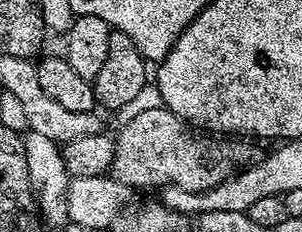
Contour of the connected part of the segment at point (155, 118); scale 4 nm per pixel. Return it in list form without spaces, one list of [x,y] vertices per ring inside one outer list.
[[[162,104],[140,112],[122,124],[118,131],[114,138],[112,176],[131,188],[179,186],[200,192],[220,185],[231,174],[255,161],[253,141],[238,136],[211,136],[199,132]]]

